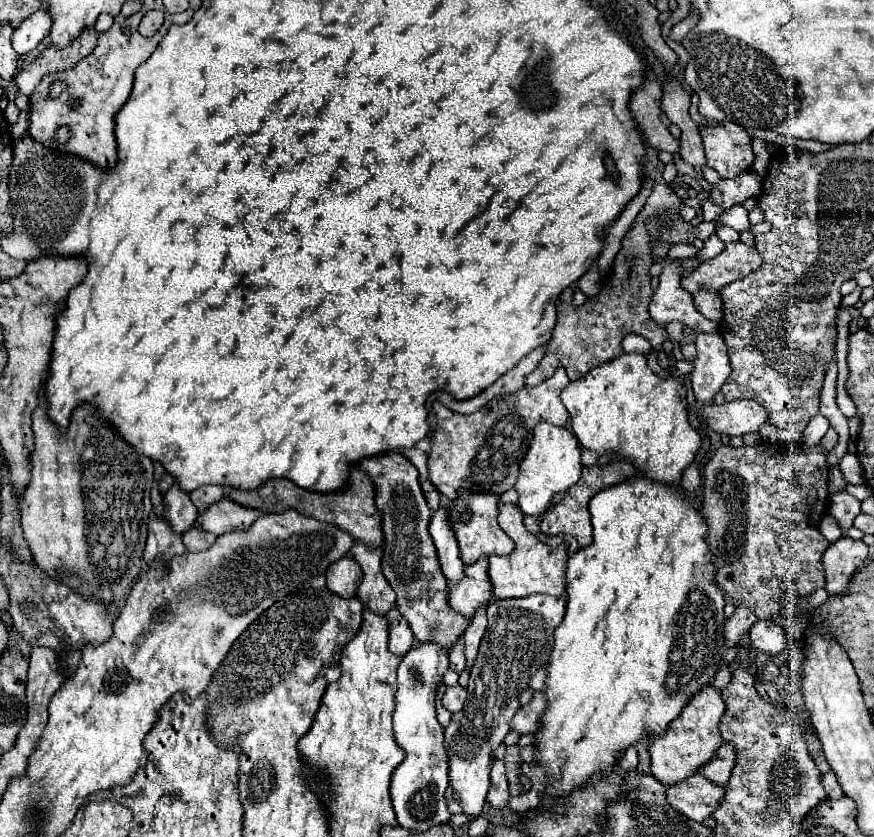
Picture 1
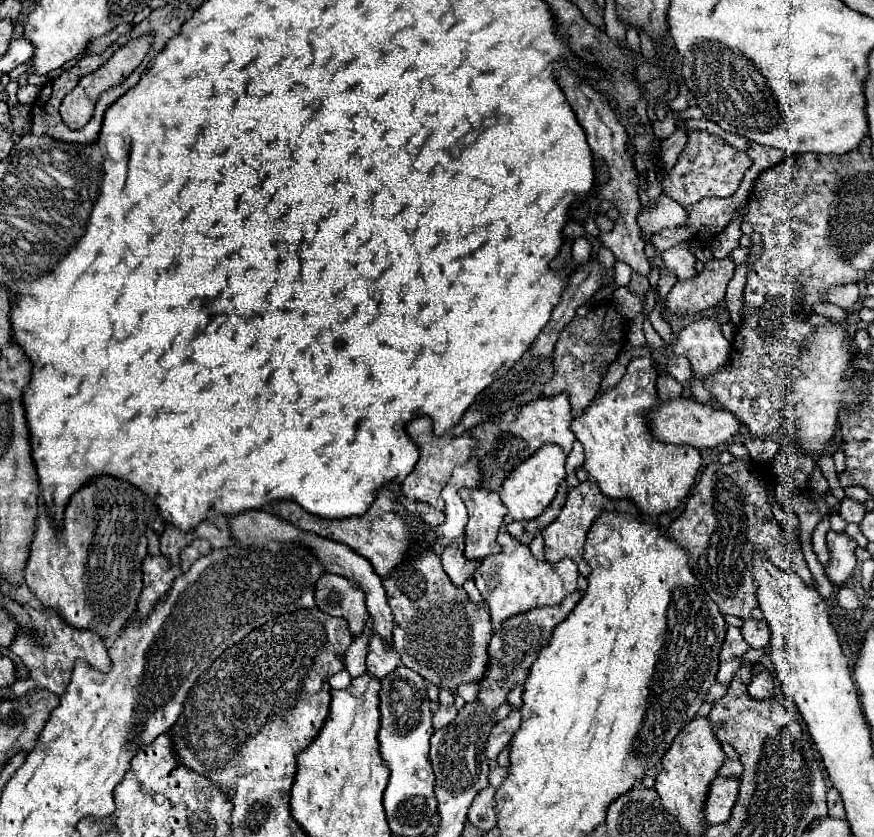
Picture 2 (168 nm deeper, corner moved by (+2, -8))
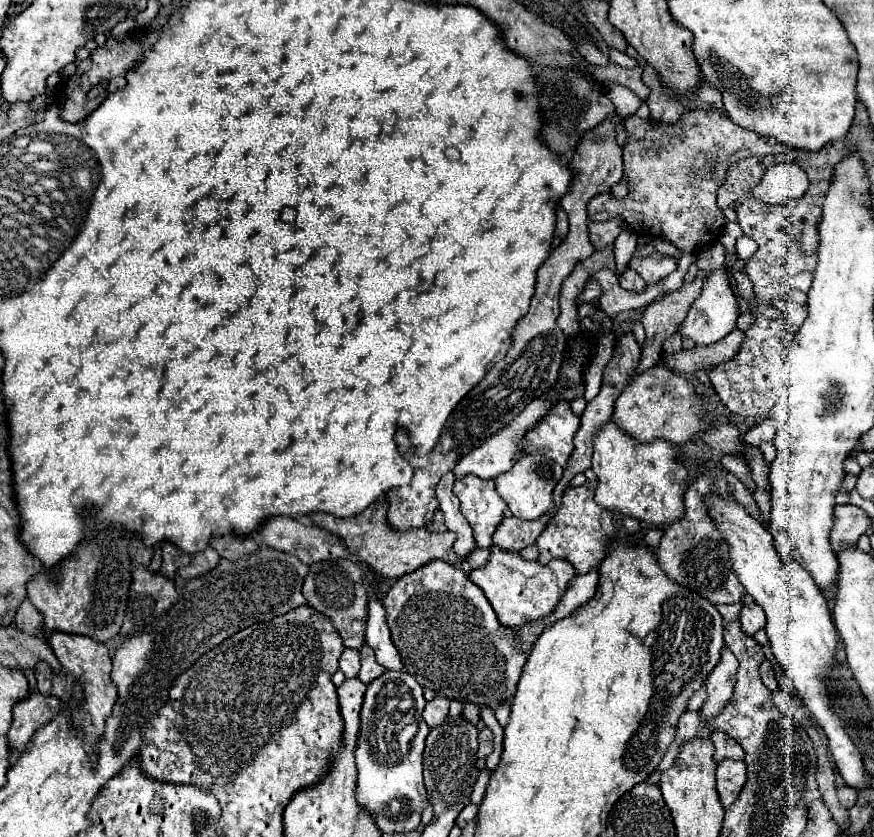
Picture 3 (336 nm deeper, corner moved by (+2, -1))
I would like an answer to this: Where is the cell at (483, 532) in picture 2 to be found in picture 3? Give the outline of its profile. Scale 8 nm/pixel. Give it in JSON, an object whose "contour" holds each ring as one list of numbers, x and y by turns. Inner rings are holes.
{"contour":[[468,475,456,479,454,493,460,499,460,509,466,521,474,529,474,539,478,547,492,547,492,535,504,519,504,511,508,507,494,489,494,481,484,481,476,475]]}

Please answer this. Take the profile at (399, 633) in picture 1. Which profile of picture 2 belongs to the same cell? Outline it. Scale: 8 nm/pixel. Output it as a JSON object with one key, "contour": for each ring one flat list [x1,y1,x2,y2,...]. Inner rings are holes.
{"contour":[[372,636,368,644,368,656,366,656,366,670,370,676,382,680,388,676,400,662,400,656,396,654,396,648,384,646,380,636]]}

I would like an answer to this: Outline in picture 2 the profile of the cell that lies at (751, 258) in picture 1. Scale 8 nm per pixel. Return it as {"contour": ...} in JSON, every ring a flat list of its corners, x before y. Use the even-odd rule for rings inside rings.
{"contour":[[730,258,706,262,700,274,674,284,666,296,666,308,676,316,694,316,718,306,724,300,726,284,732,274,734,262]]}

